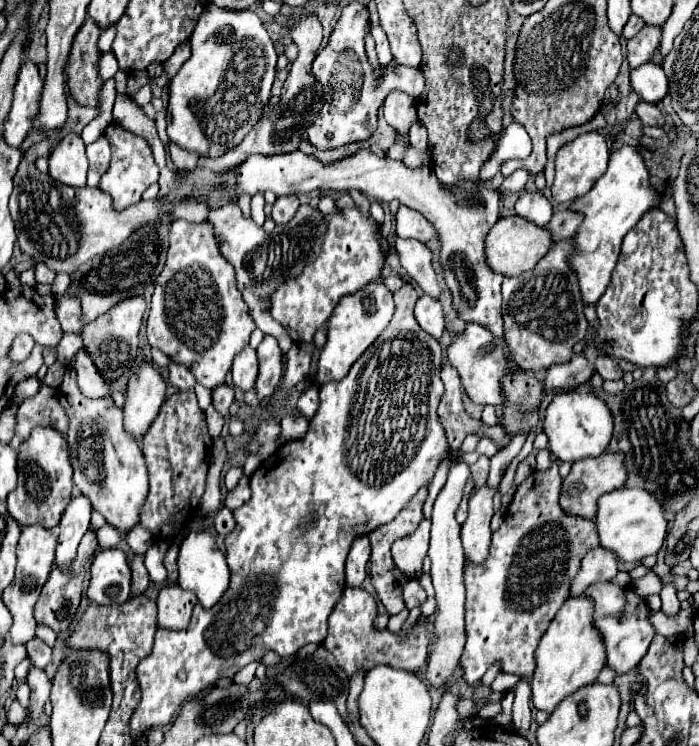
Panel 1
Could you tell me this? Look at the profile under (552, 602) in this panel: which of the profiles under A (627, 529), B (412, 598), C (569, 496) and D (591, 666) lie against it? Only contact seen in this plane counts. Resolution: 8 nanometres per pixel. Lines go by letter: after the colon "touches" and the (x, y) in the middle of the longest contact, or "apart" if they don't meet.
A: touches (596, 532)
B: apart
C: touches (567, 512)
D: touches (542, 635)

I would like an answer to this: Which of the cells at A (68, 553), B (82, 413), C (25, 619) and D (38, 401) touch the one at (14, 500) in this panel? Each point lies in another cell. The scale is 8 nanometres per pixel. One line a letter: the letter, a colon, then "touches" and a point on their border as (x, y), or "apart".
A: touches (62, 514)
B: touches (69, 459)
C: touches (39, 524)
D: touches (42, 426)

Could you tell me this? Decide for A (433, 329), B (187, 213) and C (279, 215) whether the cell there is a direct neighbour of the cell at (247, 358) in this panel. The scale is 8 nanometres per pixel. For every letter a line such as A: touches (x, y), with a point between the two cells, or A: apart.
A: apart
B: apart
C: apart

